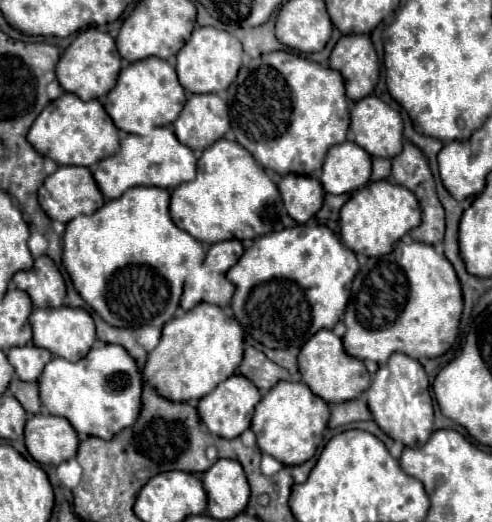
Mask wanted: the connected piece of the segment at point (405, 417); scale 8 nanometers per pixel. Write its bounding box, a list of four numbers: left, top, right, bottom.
[365,353,433,447]

